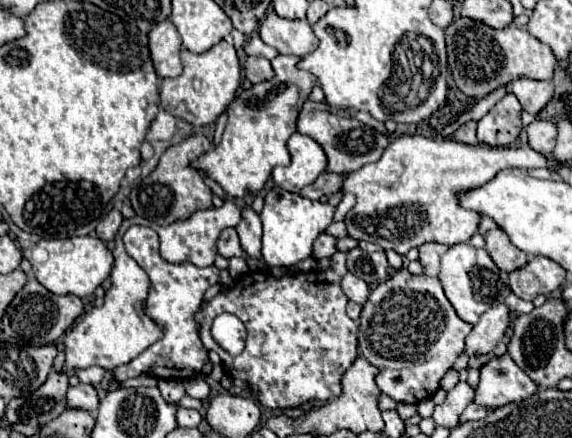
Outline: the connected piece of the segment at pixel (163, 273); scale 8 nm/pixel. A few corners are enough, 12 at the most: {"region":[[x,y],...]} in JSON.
{"region":[[132,225],[122,237],[144,267],[146,315],[162,339],[112,371],[190,379],[208,361],[194,313],[218,267],[168,263],[158,235]]}

